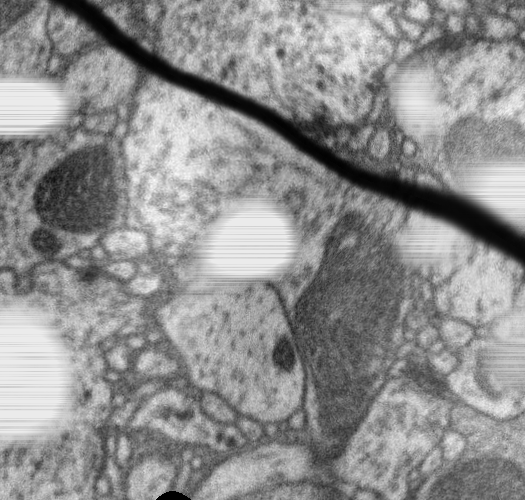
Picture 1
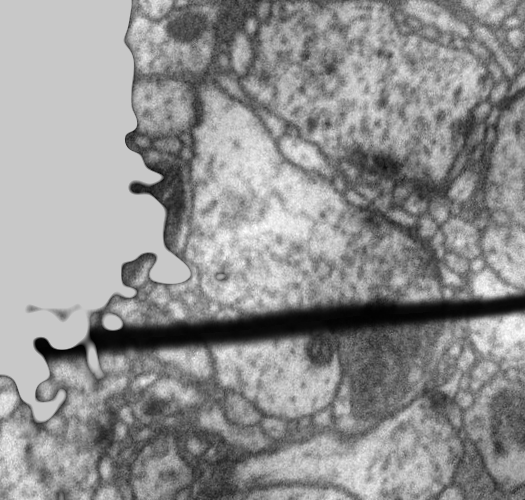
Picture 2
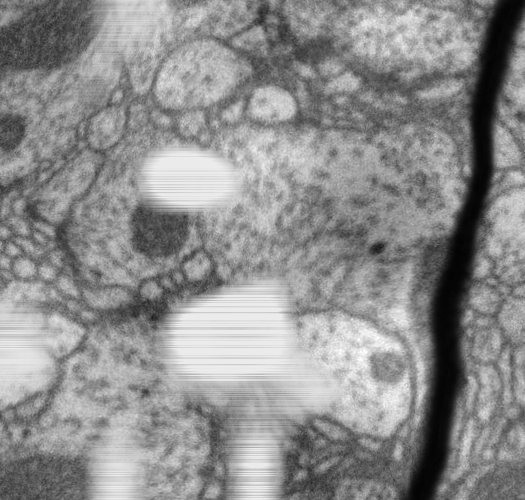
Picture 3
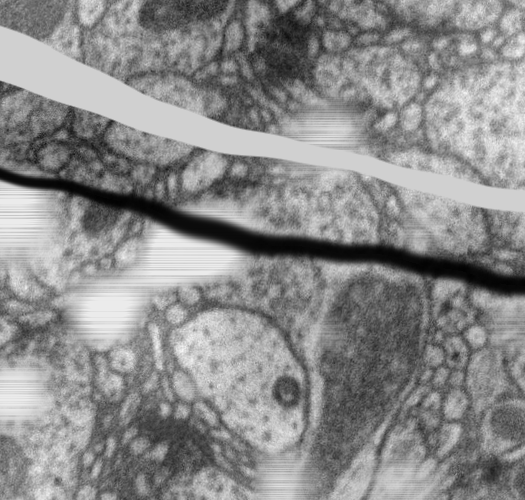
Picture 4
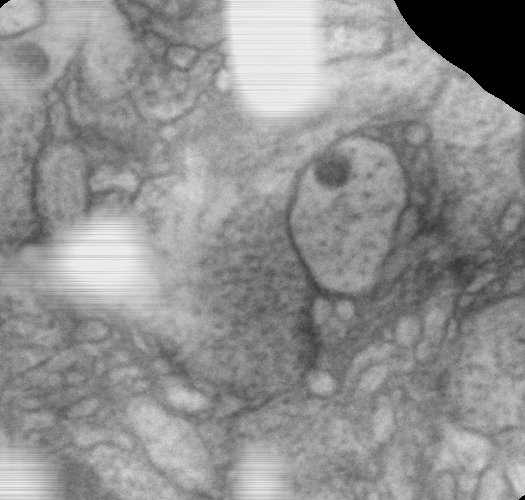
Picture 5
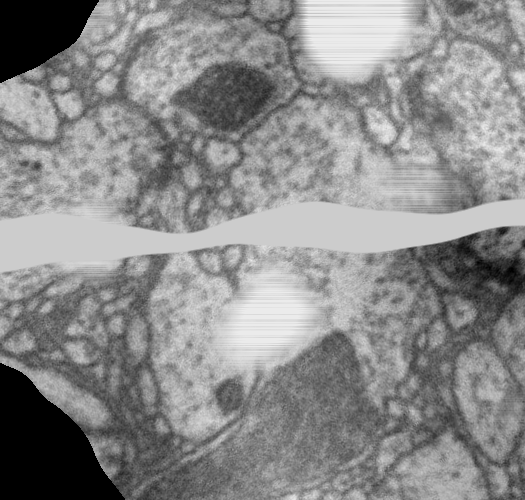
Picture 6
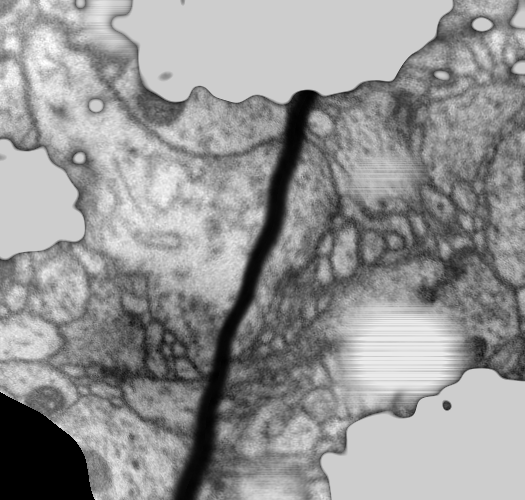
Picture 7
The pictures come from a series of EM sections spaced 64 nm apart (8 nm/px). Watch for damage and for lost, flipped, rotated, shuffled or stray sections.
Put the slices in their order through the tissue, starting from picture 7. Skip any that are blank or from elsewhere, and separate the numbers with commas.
7, 5, 4, 3, 6, 1, 2

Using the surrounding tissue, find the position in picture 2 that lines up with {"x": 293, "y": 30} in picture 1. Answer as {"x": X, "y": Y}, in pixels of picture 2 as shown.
{"x": 405, "y": 67}

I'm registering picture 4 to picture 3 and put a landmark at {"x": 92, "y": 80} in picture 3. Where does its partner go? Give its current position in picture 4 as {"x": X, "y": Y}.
{"x": 36, "y": 112}

